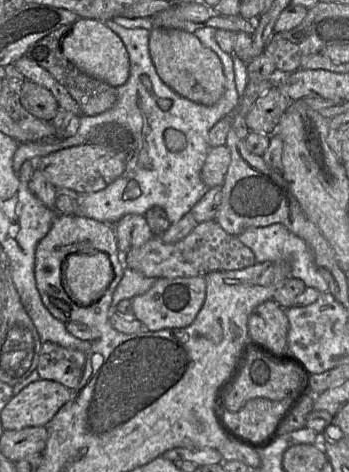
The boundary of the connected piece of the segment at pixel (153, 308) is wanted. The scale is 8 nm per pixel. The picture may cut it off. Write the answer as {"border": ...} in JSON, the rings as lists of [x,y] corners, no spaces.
{"border":[[[203,276],[159,278],[142,295],[131,299],[136,320],[149,331],[184,328],[189,326],[200,311],[206,297],[206,281]]]}

